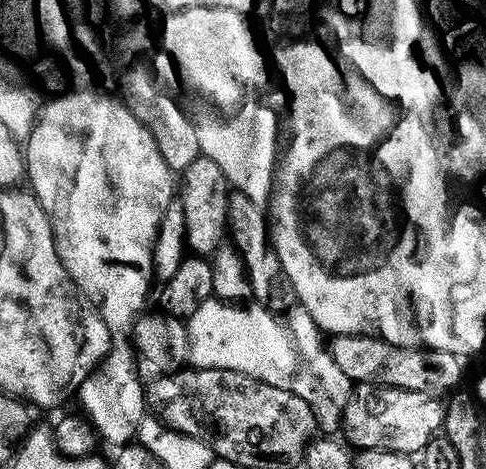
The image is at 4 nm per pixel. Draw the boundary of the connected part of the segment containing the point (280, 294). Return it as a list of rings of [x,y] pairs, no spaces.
[[[234,190],[230,193],[229,239],[238,253],[244,258],[248,270],[248,282],[252,282],[252,297],[261,307],[275,314],[286,314],[298,304],[298,295],[294,283],[286,276],[284,266],[274,249],[270,238],[270,225],[265,211],[248,198],[248,194]]]

